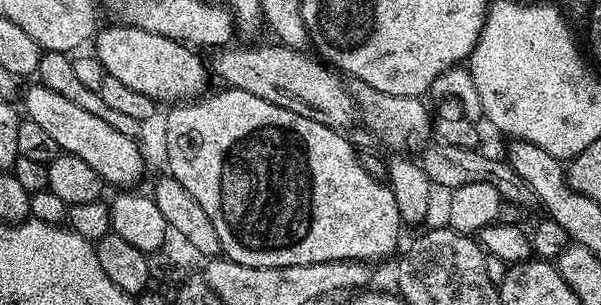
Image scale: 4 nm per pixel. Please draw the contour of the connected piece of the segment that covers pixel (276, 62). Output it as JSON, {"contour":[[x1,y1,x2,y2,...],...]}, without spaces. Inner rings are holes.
{"contour":[[270,44,247,45,244,49,220,48,211,53,211,61,209,57,210,72,214,76,216,73,224,86,249,91,249,95,257,95,257,99,269,99,269,103,293,111,293,115,311,118,333,129,350,128,357,110,350,92,340,81,342,78,316,58,311,59,306,52,290,49,287,45]]}

